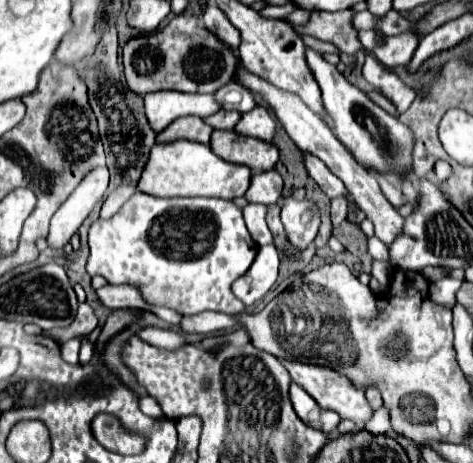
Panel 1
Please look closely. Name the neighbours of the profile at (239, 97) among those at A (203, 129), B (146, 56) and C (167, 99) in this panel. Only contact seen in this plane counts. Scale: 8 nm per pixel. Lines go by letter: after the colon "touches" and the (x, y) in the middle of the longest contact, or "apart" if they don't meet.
A: apart
B: touches (221, 86)
C: touches (216, 101)

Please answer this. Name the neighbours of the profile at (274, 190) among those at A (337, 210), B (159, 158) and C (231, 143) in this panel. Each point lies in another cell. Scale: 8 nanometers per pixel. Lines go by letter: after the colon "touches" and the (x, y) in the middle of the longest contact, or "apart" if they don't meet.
A: apart
B: touches (249, 184)
C: touches (263, 171)

